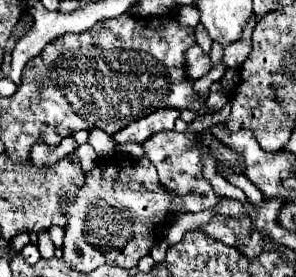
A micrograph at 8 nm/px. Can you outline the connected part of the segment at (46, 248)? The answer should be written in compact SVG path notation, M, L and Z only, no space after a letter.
M39 231L39 243L37 243L37 247L39 247L41 257L53 257L53 253L55 253L55 245L53 245L53 241L51 241L47 231Z

